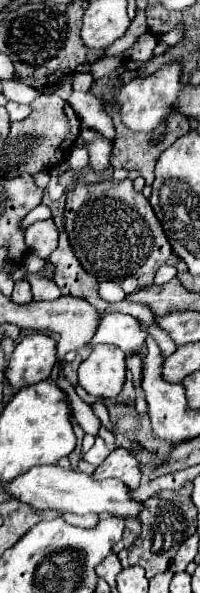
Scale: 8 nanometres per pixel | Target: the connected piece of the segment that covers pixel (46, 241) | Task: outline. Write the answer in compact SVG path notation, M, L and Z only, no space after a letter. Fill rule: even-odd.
M53 219L47 221L37 221L27 227L25 231L25 243L31 249L31 253L47 259L51 255L51 249L57 247L57 237L59 231L55 229Z

